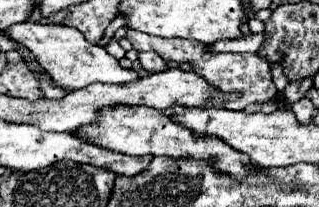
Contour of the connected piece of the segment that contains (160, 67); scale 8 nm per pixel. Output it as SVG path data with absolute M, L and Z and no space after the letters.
M147 51L147 53L139 53L139 63L147 73L163 73L169 69L169 65L155 53L155 51Z

